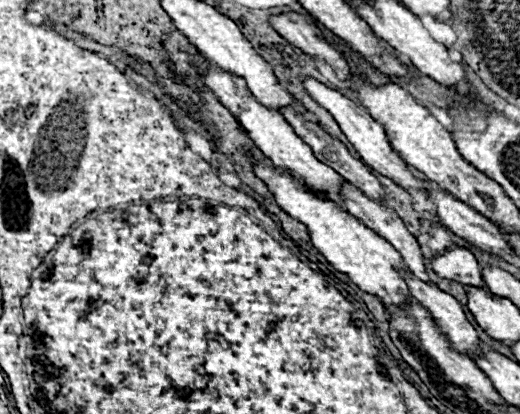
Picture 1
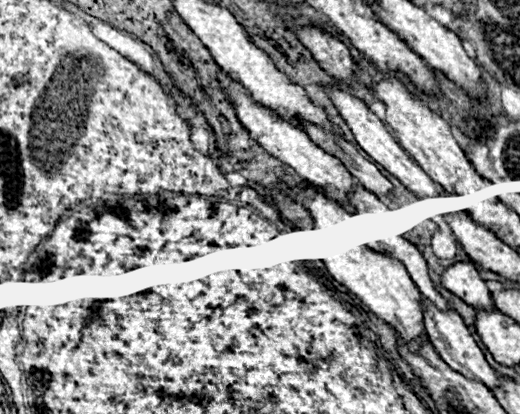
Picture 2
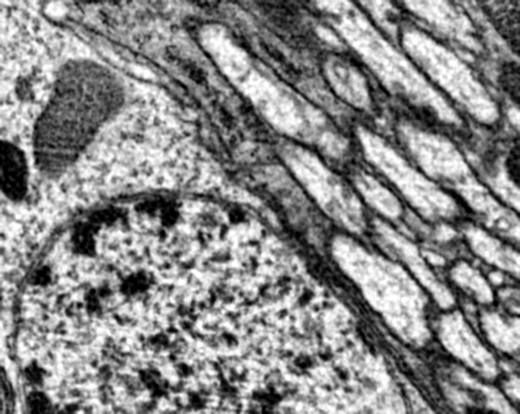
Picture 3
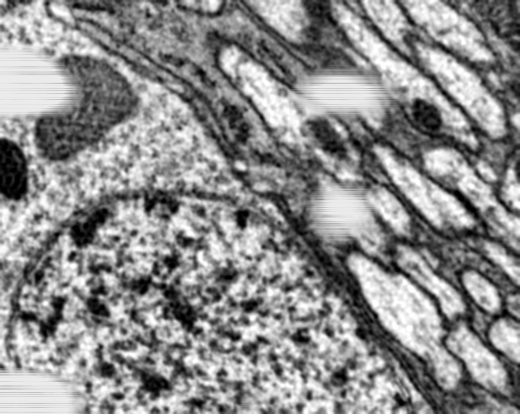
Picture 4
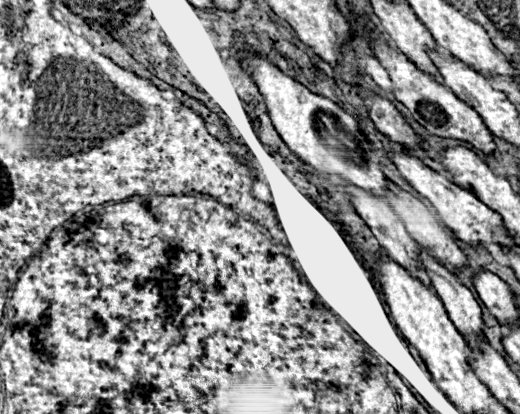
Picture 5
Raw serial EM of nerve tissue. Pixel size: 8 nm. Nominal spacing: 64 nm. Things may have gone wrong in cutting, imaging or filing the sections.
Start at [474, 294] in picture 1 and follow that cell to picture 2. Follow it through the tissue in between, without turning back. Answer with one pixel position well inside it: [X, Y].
[510, 343]

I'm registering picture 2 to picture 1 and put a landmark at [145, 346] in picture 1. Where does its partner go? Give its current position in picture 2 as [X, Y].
[146, 353]

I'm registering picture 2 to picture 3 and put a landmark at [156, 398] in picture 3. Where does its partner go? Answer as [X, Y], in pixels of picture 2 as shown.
[157, 404]

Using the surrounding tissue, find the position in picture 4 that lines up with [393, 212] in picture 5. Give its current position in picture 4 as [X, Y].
[381, 221]

